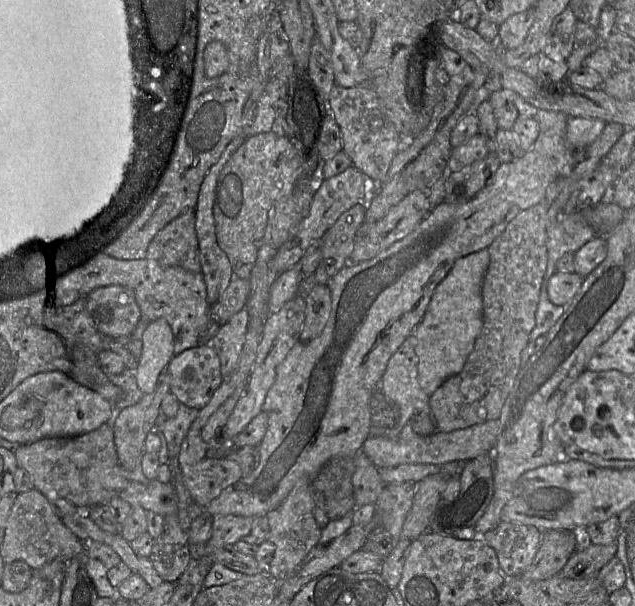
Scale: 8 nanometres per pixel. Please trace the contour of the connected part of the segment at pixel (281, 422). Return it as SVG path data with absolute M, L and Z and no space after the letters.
M539 109L535 117L540 132L532 148L512 162L500 163L491 182L471 200L464 203L442 201L407 236L369 260L350 260L330 279L327 285L331 291L332 307L326 326L310 341L298 341L277 367L275 381L262 406L269 420L259 444L258 465L248 475L223 489L206 506L207 513L212 517L266 516L280 506L297 485L310 484L330 459L355 457L362 451L371 433L370 400L373 392L379 386L390 358L422 320L436 287L455 261L487 248L519 213L539 204L558 177L569 173L575 151L566 141L569 116Z

